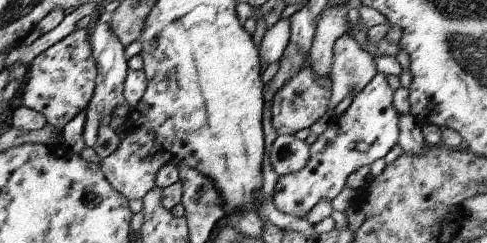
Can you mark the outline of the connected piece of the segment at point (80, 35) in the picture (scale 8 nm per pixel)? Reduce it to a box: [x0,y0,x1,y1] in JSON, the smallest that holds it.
[22,30,97,129]

